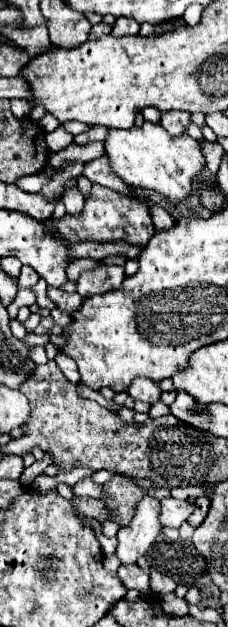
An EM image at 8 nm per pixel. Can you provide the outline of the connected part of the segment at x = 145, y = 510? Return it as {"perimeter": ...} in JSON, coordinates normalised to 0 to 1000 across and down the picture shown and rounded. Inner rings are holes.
{"perimeter":[[[636,789],[592,812],[592,825],[566,837],[531,841],[513,850],[522,872],[513,888],[539,901],[601,898],[618,885],[645,882],[645,876],[680,866],[689,853],[706,850],[697,834],[697,796]]]}

